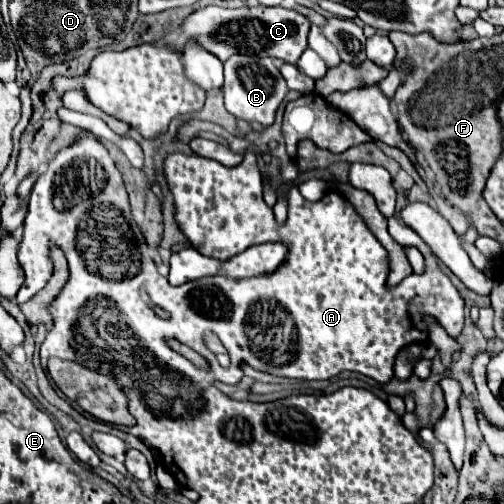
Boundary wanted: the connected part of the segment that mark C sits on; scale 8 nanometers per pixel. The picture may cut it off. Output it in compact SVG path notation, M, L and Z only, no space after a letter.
M207 6L187 16L187 20L183 22L183 32L177 36L175 48L181 50L189 38L195 38L203 48L209 48L209 52L213 52L221 60L227 60L233 54L261 54L279 60L299 60L299 56L307 48L309 26L311 24L305 16L281 6L241 6L235 10Z

